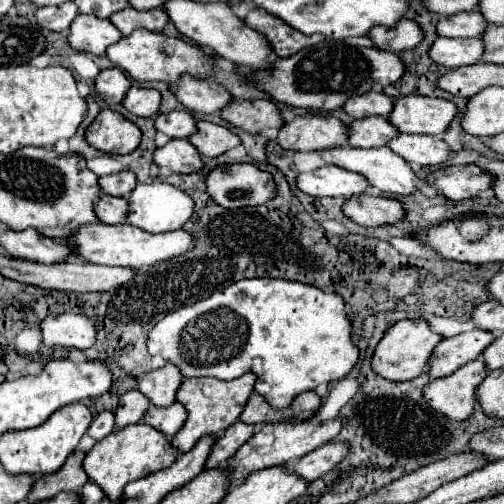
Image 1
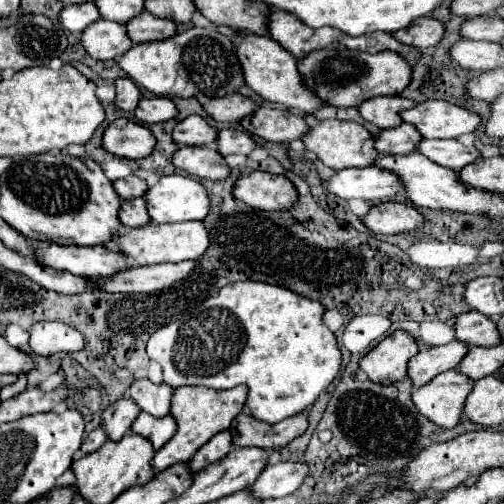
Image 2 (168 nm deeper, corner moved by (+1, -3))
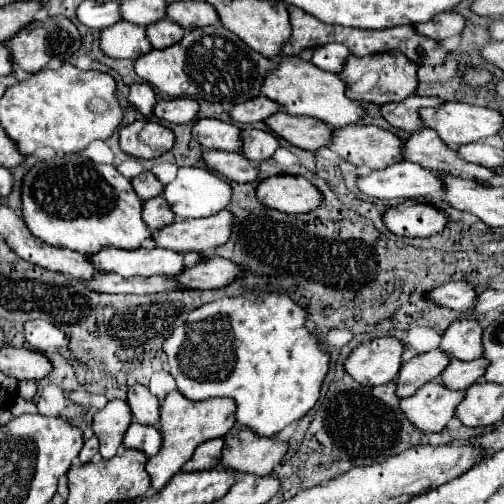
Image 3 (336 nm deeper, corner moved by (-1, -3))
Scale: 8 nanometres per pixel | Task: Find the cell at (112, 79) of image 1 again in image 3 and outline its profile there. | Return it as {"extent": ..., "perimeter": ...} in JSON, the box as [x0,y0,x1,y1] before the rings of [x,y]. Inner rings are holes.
{"extent":[127,83,157,117],"perimeter":[[[135,83],[131,85],[131,93],[127,97],[127,101],[145,117],[149,117],[153,113],[153,107],[157,103],[157,95],[153,91],[153,87],[149,83]]]}

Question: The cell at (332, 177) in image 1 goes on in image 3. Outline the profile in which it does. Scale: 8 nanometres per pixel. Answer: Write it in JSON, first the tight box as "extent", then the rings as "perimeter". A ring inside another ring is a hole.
{"extent":[357,161,443,199],"perimeter":[[[399,161],[379,171],[365,171],[359,175],[357,185],[365,195],[379,199],[419,199],[443,191],[439,173],[411,161]]]}

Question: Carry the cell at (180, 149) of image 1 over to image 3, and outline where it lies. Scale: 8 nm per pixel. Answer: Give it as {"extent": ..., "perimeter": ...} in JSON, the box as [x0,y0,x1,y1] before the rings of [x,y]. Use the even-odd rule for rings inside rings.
{"extent":[203,151,259,183],"perimeter":[[[205,151],[203,159],[207,167],[225,179],[237,183],[253,183],[259,177],[259,169],[255,163],[247,161],[243,153],[227,153],[227,151]]]}

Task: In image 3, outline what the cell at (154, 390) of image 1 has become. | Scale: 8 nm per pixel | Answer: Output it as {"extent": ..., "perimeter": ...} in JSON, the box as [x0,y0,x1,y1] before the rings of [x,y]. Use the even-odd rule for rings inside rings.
{"extent":[127,385,159,425],"perimeter":[[[135,385],[127,391],[127,403],[137,423],[157,425],[159,421],[159,399],[149,393],[147,387]]]}

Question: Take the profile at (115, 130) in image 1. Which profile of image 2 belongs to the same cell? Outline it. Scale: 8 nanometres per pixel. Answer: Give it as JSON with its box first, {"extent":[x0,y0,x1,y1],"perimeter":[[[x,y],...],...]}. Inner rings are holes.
{"extent":[103,117,153,159],"perimeter":[[[125,117],[115,119],[103,133],[103,149],[117,157],[129,155],[127,159],[141,159],[147,157],[153,151],[153,147],[153,133],[147,127]]]}

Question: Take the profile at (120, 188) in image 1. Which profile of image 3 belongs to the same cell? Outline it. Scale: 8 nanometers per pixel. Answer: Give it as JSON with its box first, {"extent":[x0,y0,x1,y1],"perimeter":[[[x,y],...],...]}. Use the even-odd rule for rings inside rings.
{"extent":[131,171,163,201],"perimeter":[[[143,171],[143,173],[137,175],[131,183],[133,183],[133,187],[135,187],[135,193],[137,193],[139,199],[143,199],[143,201],[153,199],[153,197],[157,197],[157,195],[163,193],[161,181],[159,181],[151,171]]]}

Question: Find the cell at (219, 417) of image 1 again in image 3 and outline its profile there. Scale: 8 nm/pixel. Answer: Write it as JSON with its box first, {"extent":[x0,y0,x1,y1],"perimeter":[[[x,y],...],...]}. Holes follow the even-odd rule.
{"extent":[147,389,235,491],"perimeter":[[[177,389],[171,391],[159,405],[159,431],[163,437],[157,455],[147,459],[147,473],[155,491],[161,491],[169,479],[187,463],[197,445],[223,437],[235,425],[235,401],[233,399],[207,399],[207,401],[187,401]]]}

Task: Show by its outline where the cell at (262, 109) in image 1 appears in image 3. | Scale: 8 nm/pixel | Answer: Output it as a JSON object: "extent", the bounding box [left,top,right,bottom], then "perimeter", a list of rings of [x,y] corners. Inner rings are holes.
{"extent":[265,111,333,151],"perimeter":[[[283,111],[271,115],[265,125],[279,137],[287,139],[291,145],[307,151],[319,151],[321,147],[327,147],[333,137],[331,125],[315,117],[291,117]]]}

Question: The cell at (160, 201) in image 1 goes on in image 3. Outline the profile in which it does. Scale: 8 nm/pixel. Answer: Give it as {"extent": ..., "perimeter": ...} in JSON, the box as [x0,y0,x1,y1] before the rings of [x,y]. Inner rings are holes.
{"extent":[163,167,231,217],"perimeter":[[[181,167],[177,177],[165,187],[163,197],[169,201],[177,217],[209,217],[225,209],[231,201],[231,185],[227,179],[209,171],[207,167]]]}

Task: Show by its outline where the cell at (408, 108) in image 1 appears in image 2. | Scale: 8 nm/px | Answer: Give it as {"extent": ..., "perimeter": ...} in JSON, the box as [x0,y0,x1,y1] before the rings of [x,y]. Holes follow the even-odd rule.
{"extent":[399,101,481,139],"perimeter":[[[423,101],[399,115],[425,139],[453,139],[463,133],[473,133],[481,123],[479,115],[471,115],[467,109],[447,101]]]}

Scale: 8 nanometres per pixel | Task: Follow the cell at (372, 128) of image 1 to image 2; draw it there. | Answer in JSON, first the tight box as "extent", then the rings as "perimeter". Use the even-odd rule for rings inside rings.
{"extent":[375,123,421,155],"perimeter":[[[401,123],[393,129],[379,131],[375,149],[385,155],[409,155],[415,151],[417,141],[421,141],[421,135],[417,133],[417,129],[409,123]]]}

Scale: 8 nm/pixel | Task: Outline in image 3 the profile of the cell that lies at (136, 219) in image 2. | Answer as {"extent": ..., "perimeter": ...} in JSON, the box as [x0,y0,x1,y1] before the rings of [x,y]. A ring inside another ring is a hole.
{"extent":[143,195,177,231],"perimeter":[[[161,195],[143,203],[143,221],[153,231],[163,229],[165,225],[171,225],[175,219],[177,219],[175,213],[171,211],[171,207],[167,207],[167,201],[163,201]]]}

